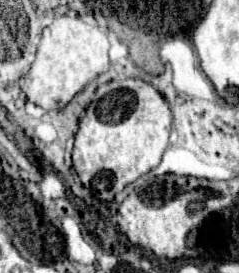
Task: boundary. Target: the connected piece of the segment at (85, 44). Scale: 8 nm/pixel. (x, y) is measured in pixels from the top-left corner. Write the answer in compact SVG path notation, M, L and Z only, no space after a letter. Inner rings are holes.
M57 16L41 34L37 58L23 78L23 92L33 104L55 110L65 108L83 86L95 80L109 68L109 38L97 26L83 22L77 16Z

